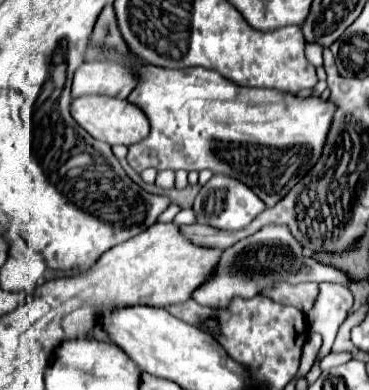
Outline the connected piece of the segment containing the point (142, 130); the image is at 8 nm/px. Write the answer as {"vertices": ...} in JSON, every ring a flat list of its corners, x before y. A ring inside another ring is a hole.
{"vertices":[[81,96,81,98,75,98,73,104,71,104,71,116,95,140,103,140,103,142,107,142,111,146,115,146,115,144,131,146,131,144,141,142,143,138,147,138,149,132,151,132,147,116,143,114,141,108,137,108,129,100,111,98,111,96]]}

